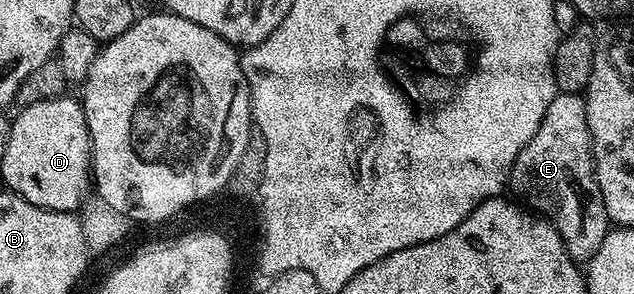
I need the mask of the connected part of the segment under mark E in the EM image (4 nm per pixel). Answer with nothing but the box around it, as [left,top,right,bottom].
[509,93,609,264]

